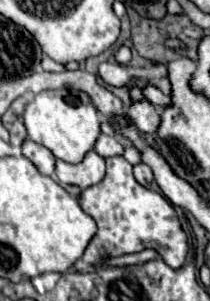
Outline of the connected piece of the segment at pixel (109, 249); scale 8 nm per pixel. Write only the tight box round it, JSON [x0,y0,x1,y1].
[76,155,188,269]

